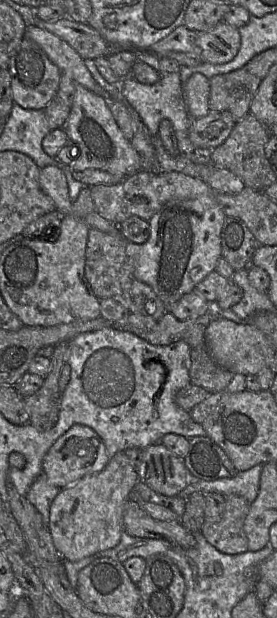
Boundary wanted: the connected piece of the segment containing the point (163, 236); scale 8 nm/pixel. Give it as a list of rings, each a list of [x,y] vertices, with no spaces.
[[[213,199],[172,200],[166,203],[150,220],[150,235],[143,244],[127,242],[126,253],[132,261],[135,277],[149,285],[167,308],[176,303],[207,275],[216,270],[222,257],[221,231],[227,216]]]

